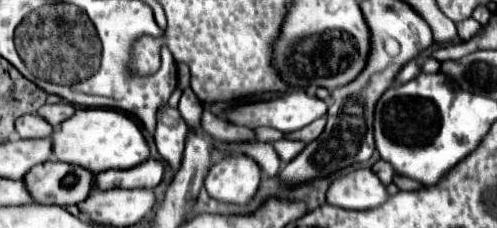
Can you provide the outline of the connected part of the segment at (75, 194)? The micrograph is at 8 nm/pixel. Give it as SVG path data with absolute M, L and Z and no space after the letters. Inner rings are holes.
M47 161L43 165L35 165L35 169L27 173L25 181L27 189L35 193L35 203L55 203L61 207L85 201L87 195L95 189L95 175L91 171L61 161ZM67 173L73 173L79 179L77 185L71 189L65 189L61 185Z

